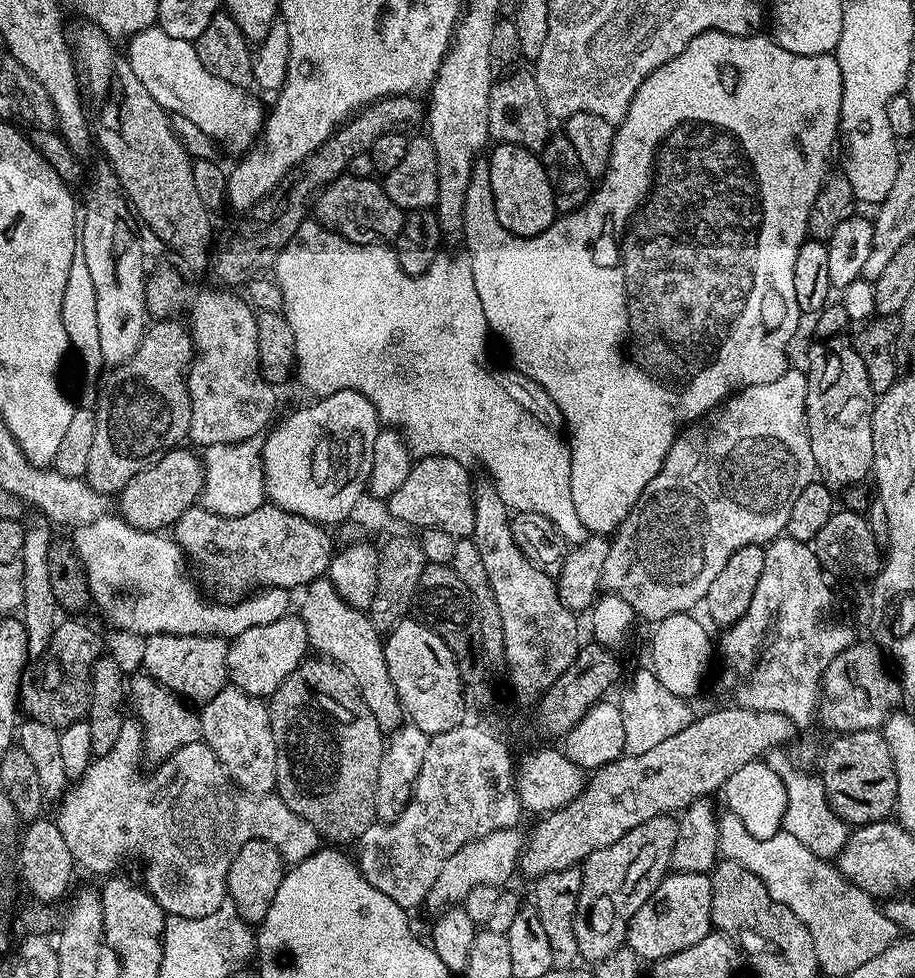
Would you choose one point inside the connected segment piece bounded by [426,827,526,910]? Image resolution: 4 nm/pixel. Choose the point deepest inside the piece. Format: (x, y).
(490, 859)

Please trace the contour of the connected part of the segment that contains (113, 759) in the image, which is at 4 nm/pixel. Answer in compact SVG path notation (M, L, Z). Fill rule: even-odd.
M128 718L118 733L118 742L114 742L114 750L105 756L95 757L83 776L59 797L60 809L54 814L54 821L66 838L75 863L88 872L112 874L117 871L116 863L123 856L141 856L144 859L143 887L169 917L212 918L223 909L230 862L234 862L234 854L239 850L236 844L241 844L240 840L250 842L248 832L252 832L255 840L272 836L270 843L288 866L310 858L310 854L322 846L318 830L314 830L306 818L294 814L294 810L290 810L279 796L253 796L241 792L208 744L201 742L182 746L157 767L160 769L153 776L146 777L144 781L128 780L124 784L124 772L136 767L140 760L142 733L135 719Z

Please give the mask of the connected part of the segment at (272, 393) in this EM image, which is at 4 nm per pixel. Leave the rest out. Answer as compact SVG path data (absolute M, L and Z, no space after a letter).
M160 268L156 273L147 277L144 285L144 306L149 313L153 312L153 317L168 318L173 314L180 314L183 308L188 308L188 320L186 319L186 327L192 334L192 347L194 355L191 364L188 366L188 393L190 394L190 426L188 427L188 434L191 443L200 444L201 449L209 448L215 444L237 444L243 440L249 440L255 436L260 436L273 423L272 411L276 408L276 392L277 389L273 385L267 384L260 373L260 363L258 362L258 326L256 325L257 313L254 311L251 304L243 295L231 296L231 291L222 290L226 292L199 292L196 288L191 288L178 273L172 268Z

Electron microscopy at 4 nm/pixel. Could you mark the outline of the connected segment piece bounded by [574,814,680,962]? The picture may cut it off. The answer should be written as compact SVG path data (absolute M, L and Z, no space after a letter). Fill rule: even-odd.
M675 815L655 816L650 822L642 822L642 826L634 826L614 846L606 850L594 850L582 865L582 890L578 894L578 906L574 914L574 934L578 938L578 950L586 961L597 962L614 954L619 948L625 947L628 938L628 927L632 916L642 910L646 898L658 890L664 877L669 875L672 868L672 851L678 838L680 825Z

